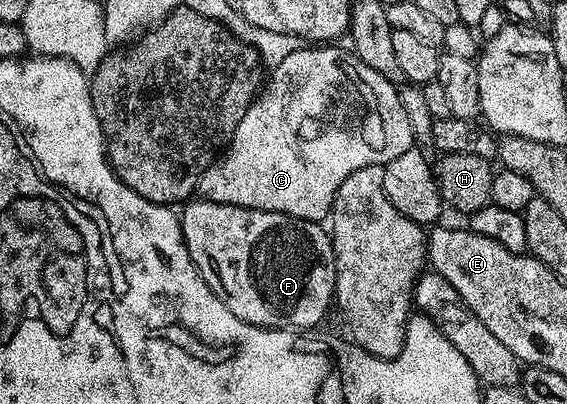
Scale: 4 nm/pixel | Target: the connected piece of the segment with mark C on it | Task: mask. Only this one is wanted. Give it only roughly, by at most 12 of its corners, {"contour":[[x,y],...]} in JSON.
{"contour":[[347,48],[271,66],[205,201],[323,222],[410,148]]}

